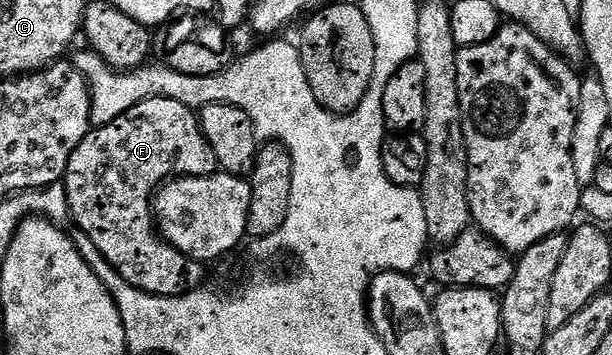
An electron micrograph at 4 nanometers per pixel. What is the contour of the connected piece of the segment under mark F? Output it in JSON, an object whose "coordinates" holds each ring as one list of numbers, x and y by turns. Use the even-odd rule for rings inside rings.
{"coordinates":[[147,98,129,108,125,116,117,116,117,120,109,124,94,127,85,140,77,144,77,152,73,152,65,175,67,202,71,205,71,214,79,225,78,229,90,236,93,244,97,244,101,254,126,282,146,294,178,298,204,285,205,266,163,241,162,233,157,232,157,210,153,199,168,180,207,178,210,174,220,173,220,170,217,156,203,134,199,115,192,107,172,98]]}

